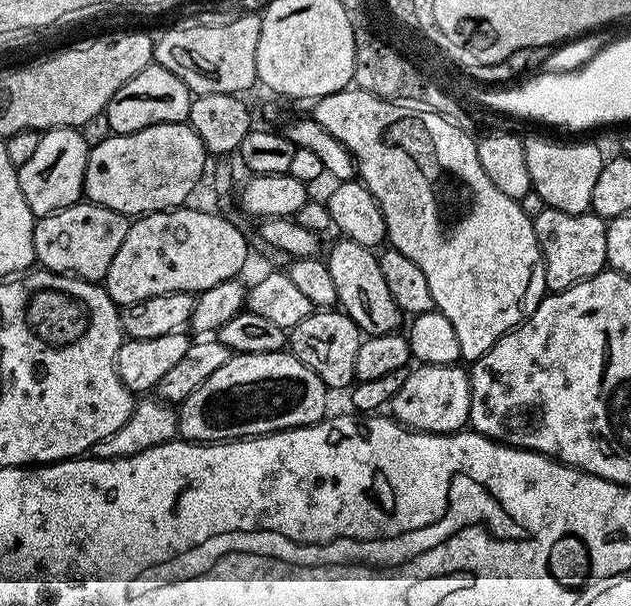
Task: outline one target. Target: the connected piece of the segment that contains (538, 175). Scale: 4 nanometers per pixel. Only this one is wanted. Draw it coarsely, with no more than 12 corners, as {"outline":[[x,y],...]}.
{"outline":[[523,139],[531,190],[561,213],[591,211],[597,144]]}

